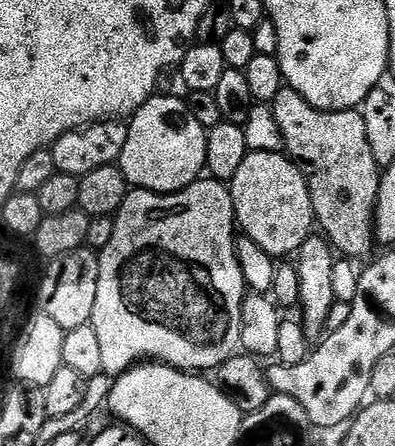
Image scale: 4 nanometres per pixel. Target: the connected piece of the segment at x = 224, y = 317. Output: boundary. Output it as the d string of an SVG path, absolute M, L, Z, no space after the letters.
M196 180L191 186L171 194L159 194L157 191L132 189L114 215L115 227L109 244L98 251L101 276L97 276L97 300L93 304L93 316L90 325L97 332L101 347L101 368L103 374L118 376L148 360L162 362L178 370L188 372L215 372L226 364L230 358L236 357L241 340L241 304L245 297L245 287L241 276L241 264L237 260L235 240L237 223L235 221L235 205L231 199L231 191L224 183L214 180Z

